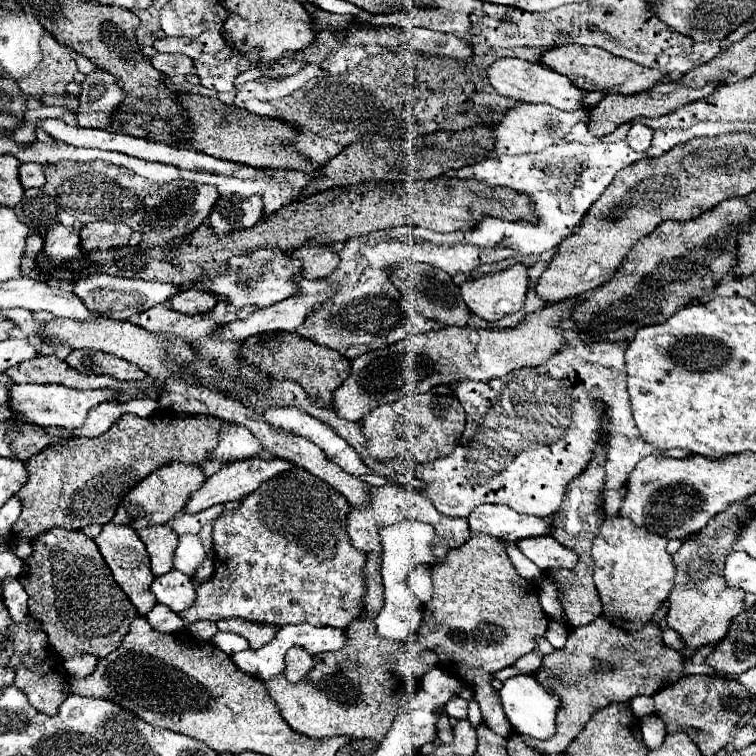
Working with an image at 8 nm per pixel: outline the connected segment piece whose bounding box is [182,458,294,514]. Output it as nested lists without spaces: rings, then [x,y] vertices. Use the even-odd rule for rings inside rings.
[[[254,458],[254,460],[242,460],[242,462],[230,462],[224,464],[216,474],[212,474],[210,478],[206,478],[206,482],[202,484],[200,490],[196,490],[190,500],[186,502],[186,506],[182,508],[182,514],[198,514],[214,504],[226,504],[226,502],[234,502],[234,500],[242,500],[244,496],[248,496],[250,492],[254,492],[264,480],[270,480],[276,474],[282,474],[286,470],[294,468],[292,462],[284,460],[284,458],[272,458],[272,460],[264,460],[264,458]]]

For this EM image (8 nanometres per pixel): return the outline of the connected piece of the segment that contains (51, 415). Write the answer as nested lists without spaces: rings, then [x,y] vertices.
[[[12,384],[10,386],[10,412],[20,414],[38,426],[64,426],[78,428],[84,424],[86,414],[92,406],[108,402],[114,398],[114,392],[108,388],[102,390],[72,390],[58,384]]]

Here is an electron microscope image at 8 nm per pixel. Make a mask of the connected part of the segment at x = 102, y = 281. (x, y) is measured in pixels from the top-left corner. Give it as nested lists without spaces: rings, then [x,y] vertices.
[[[86,276],[86,280],[78,280],[74,284],[74,294],[94,312],[94,316],[106,316],[114,320],[128,320],[136,312],[144,312],[160,302],[166,302],[180,288],[164,282],[148,282],[138,278],[116,278],[116,276]]]

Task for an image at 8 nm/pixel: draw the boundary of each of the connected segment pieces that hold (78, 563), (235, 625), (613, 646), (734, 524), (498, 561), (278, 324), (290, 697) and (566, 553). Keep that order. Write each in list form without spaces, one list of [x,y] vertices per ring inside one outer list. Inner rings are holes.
[[[52,528],[38,536],[32,542],[32,548],[34,552],[24,560],[18,580],[30,596],[28,610],[42,622],[42,630],[48,634],[52,648],[62,658],[78,652],[102,658],[114,652],[128,634],[138,612],[114,582],[94,540],[86,538],[80,530],[68,532]]]
[[[220,620],[218,624],[220,632],[234,632],[250,642],[250,648],[260,648],[268,644],[280,628],[266,628],[266,624],[250,624],[250,620]]]
[[[598,616],[588,626],[570,630],[566,646],[546,654],[540,670],[534,674],[544,688],[560,696],[556,716],[558,732],[554,732],[550,740],[530,740],[522,734],[520,738],[540,754],[560,754],[578,736],[582,724],[586,724],[594,712],[606,708],[610,702],[628,702],[640,694],[656,694],[682,678],[682,664],[682,652],[664,646],[658,626],[646,624],[642,630],[624,632]]]
[[[738,500],[730,504],[724,512],[714,516],[702,532],[684,540],[682,548],[672,554],[674,566],[678,570],[674,578],[674,590],[668,598],[668,614],[666,624],[682,638],[686,648],[700,648],[708,644],[720,642],[730,626],[730,620],[744,610],[744,592],[732,590],[724,584],[722,568],[726,554],[732,552],[732,544],[740,532],[740,526],[748,520],[746,510],[750,510],[746,500]],[[718,558],[718,566],[716,566]]]
[[[474,534],[458,552],[464,562],[454,560],[450,554],[444,563],[432,569],[434,594],[426,604],[426,614],[416,636],[418,650],[434,650],[440,658],[440,668],[452,672],[460,668],[462,674],[454,676],[478,688],[474,690],[474,698],[480,704],[482,720],[490,730],[508,738],[512,728],[502,712],[498,692],[490,686],[490,676],[528,654],[532,640],[544,636],[550,620],[540,608],[536,584],[528,584],[516,574],[498,538]]]
[[[324,278],[320,280],[308,280],[302,279],[299,282],[299,287],[302,290],[310,290],[310,292],[304,292],[304,294],[298,294],[298,296],[290,296],[290,300],[280,300],[278,304],[272,304],[270,308],[262,308],[262,310],[256,310],[252,316],[244,318],[244,320],[236,320],[236,322],[230,322],[226,326],[220,326],[214,330],[214,336],[218,340],[246,340],[250,336],[258,336],[258,334],[266,334],[266,332],[276,332],[276,330],[282,330],[282,332],[296,332],[296,328],[304,322],[306,314],[310,312],[310,308],[318,302],[324,302],[326,298],[330,298],[334,294],[332,286],[326,284]]]
[[[382,554],[366,556],[366,608],[370,608],[370,616],[366,616],[366,620],[354,620],[350,628],[344,628],[348,638],[346,648],[314,656],[314,668],[298,684],[290,684],[284,674],[264,680],[264,686],[280,708],[282,718],[300,734],[310,738],[352,736],[380,742],[398,708],[406,704],[414,692],[412,684],[400,672],[396,672],[392,664],[388,664],[388,658],[402,648],[402,642],[382,640],[382,636],[374,632],[374,616],[378,616],[378,608],[382,608],[382,578],[378,576],[378,560],[382,560]],[[344,660],[358,662],[358,668],[340,670],[340,662]]]
[[[538,536],[538,538],[526,538],[518,540],[516,544],[520,552],[530,558],[538,568],[574,568],[578,558],[574,552],[570,552],[566,546],[558,544],[552,536]]]

